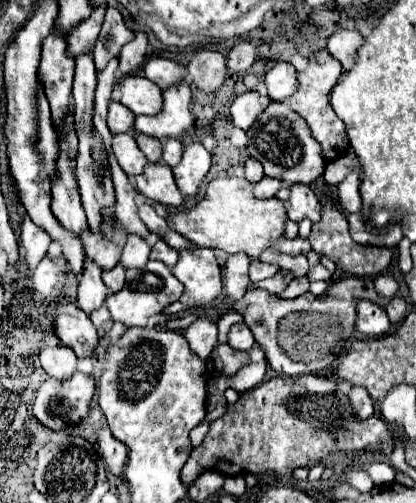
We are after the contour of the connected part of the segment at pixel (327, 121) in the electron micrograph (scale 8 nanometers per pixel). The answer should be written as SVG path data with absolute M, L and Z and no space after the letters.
M329 58L325 64L317 64L315 60L311 60L307 70L297 76L299 78L297 92L285 100L285 104L289 108L293 108L299 116L303 116L307 120L307 124L309 124L309 128L313 132L313 138L321 144L323 158L327 162L347 154L347 150L349 150L349 140L347 140L347 134L345 134L345 124L335 116L335 112L333 112L333 108L329 104L329 94L331 94L333 86L339 82L341 72L343 72L343 68L341 68L341 64L335 58Z

